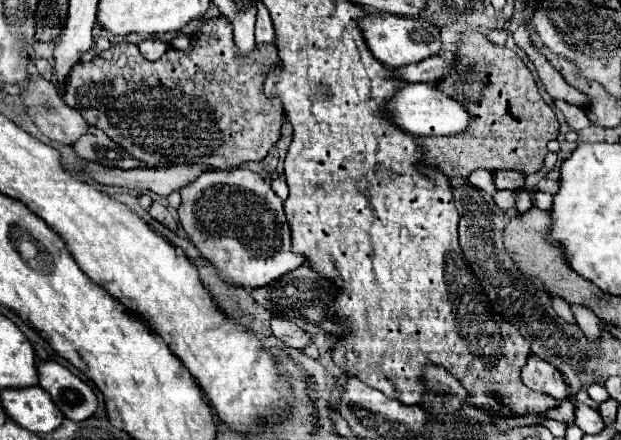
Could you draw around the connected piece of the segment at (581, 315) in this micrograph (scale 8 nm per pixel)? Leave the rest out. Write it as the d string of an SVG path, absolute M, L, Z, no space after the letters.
M571 307L571 311L573 311L575 319L577 319L577 325L581 325L583 333L587 335L587 339L597 345L599 343L599 335L601 335L601 323L599 323L597 315L589 313L583 307Z

